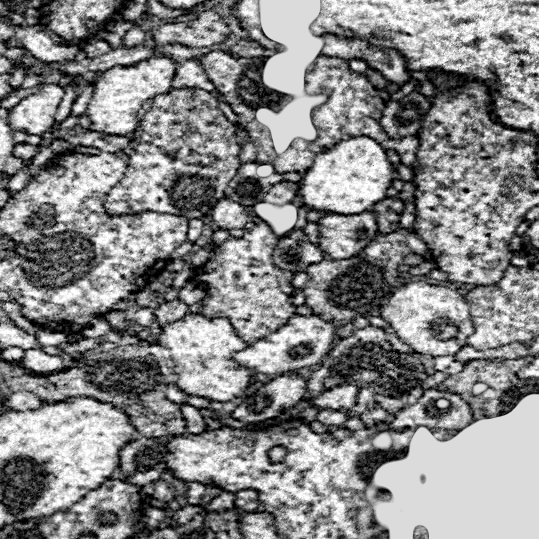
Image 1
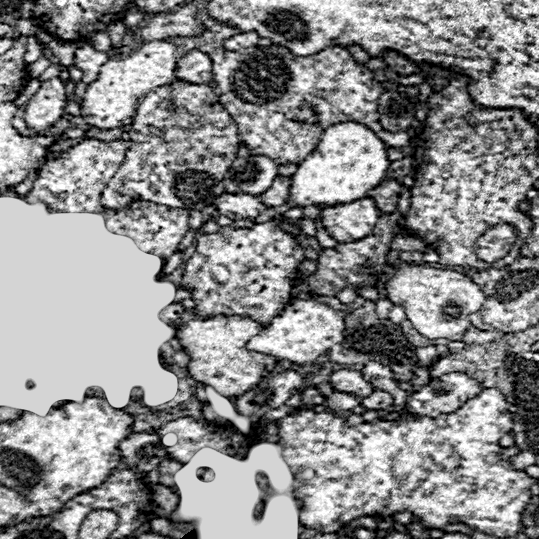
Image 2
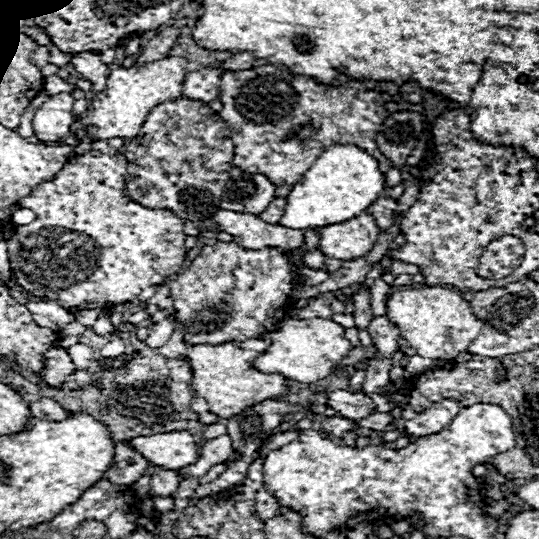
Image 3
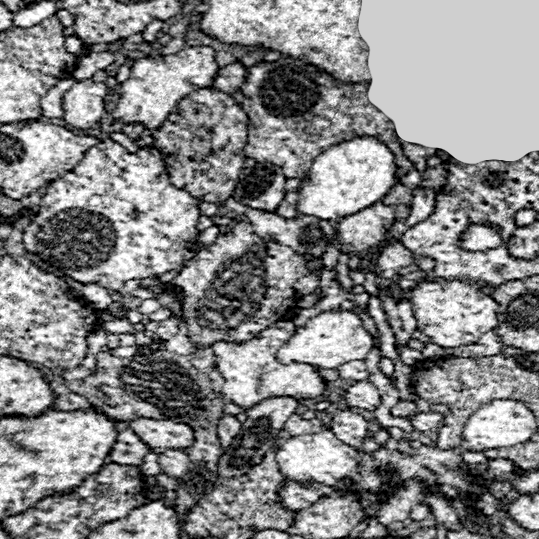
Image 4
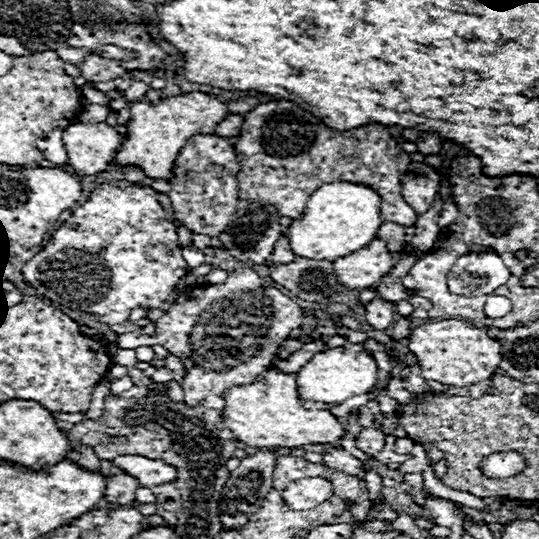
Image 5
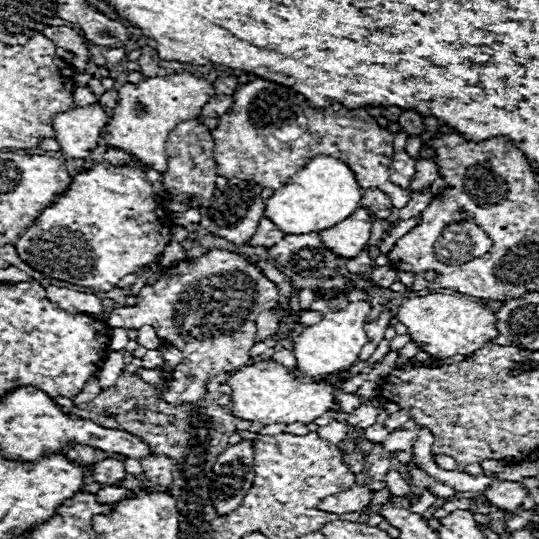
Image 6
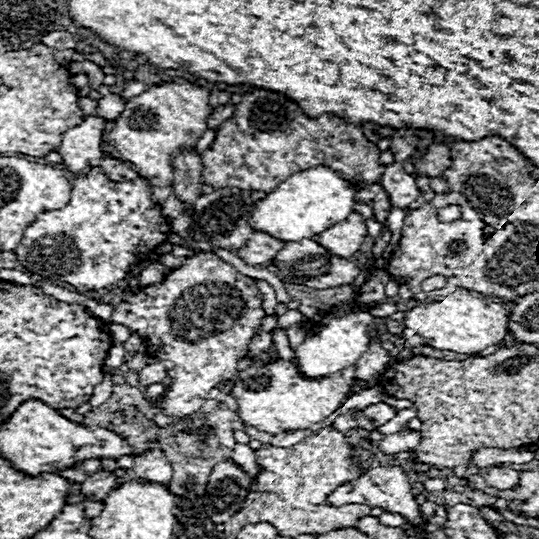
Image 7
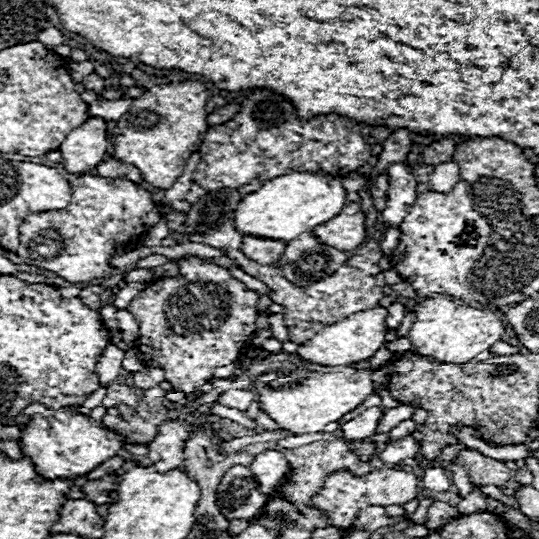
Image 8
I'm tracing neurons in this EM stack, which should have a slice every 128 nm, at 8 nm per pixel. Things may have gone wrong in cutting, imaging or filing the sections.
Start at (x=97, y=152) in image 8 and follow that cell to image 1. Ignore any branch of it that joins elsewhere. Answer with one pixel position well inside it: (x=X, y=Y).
(x=35, y=115)

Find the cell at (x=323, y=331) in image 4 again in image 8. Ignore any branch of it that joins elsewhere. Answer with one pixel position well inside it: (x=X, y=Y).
(x=349, y=342)

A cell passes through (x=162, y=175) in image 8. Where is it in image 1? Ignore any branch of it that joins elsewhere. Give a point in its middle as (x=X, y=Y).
(x=114, y=108)

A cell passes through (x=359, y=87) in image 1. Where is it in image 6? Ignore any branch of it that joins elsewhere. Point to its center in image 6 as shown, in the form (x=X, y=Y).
(x=271, y=132)

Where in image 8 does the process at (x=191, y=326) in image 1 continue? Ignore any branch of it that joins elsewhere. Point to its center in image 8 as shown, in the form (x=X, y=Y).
(x=327, y=394)

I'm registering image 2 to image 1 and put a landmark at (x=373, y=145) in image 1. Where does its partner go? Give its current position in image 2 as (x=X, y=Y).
(x=372, y=127)

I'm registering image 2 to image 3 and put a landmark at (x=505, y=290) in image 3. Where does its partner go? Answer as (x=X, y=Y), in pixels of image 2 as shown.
(x=508, y=268)

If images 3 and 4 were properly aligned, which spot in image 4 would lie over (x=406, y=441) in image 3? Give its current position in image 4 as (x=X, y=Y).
(x=418, y=433)

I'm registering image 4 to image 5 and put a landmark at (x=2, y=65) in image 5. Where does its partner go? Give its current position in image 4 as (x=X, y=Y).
(x=6, y=26)

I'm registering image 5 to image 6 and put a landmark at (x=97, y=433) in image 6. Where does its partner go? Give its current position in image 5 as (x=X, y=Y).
(x=107, y=455)

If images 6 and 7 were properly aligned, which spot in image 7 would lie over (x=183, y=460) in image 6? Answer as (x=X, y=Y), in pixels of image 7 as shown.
(x=178, y=465)

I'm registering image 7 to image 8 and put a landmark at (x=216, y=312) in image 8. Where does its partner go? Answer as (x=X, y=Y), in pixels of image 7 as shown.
(x=220, y=316)

